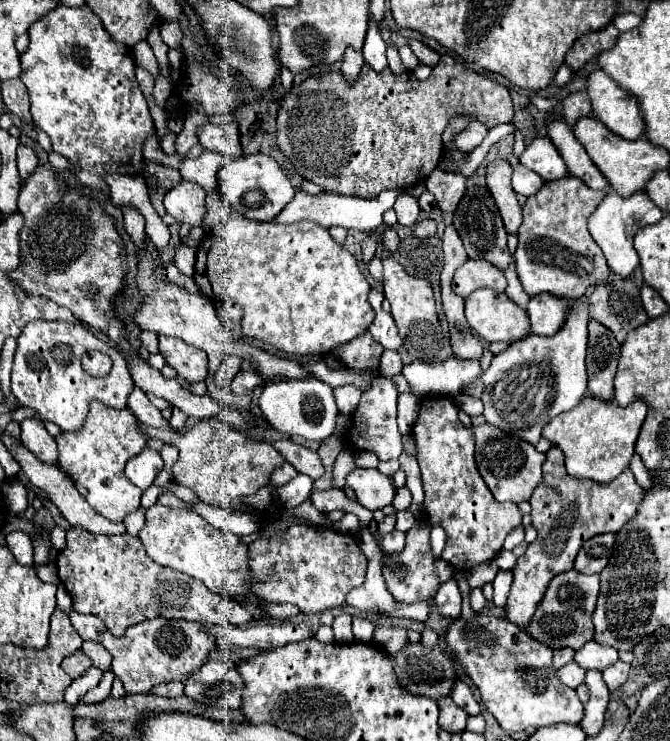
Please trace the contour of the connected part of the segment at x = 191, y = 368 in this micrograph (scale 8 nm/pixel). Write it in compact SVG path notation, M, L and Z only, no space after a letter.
M160 335L160 353L164 355L166 363L178 371L180 379L184 379L188 383L206 379L208 361L206 361L206 353L202 349L190 347L188 343L184 343L182 339L176 339L176 337Z

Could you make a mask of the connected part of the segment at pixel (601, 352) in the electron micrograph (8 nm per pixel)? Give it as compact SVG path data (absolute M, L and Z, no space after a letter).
M590 321L588 329L588 393L602 401L610 401L614 397L614 375L620 359L620 343L604 325L598 325L598 321Z

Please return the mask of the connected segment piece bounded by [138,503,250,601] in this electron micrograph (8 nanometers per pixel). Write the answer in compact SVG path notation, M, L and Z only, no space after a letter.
M154 503L146 511L146 525L142 527L138 537L152 561L200 579L210 591L216 591L222 597L222 589L226 589L226 585L230 585L230 595L240 601L244 599L242 595L250 591L250 569L246 569L248 555L246 547L240 543L240 537L212 527L210 523L206 523L204 517L194 511Z

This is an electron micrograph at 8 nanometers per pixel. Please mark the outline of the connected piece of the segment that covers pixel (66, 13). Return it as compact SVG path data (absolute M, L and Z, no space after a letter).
M58 5L46 17L30 25L28 35L30 47L22 55L20 79L30 95L32 121L50 137L54 151L76 165L78 181L90 189L108 193L108 187L102 179L104 169L118 169L126 175L142 173L142 143L152 133L154 121L134 75L136 65L132 49L112 41L98 17L86 5Z

